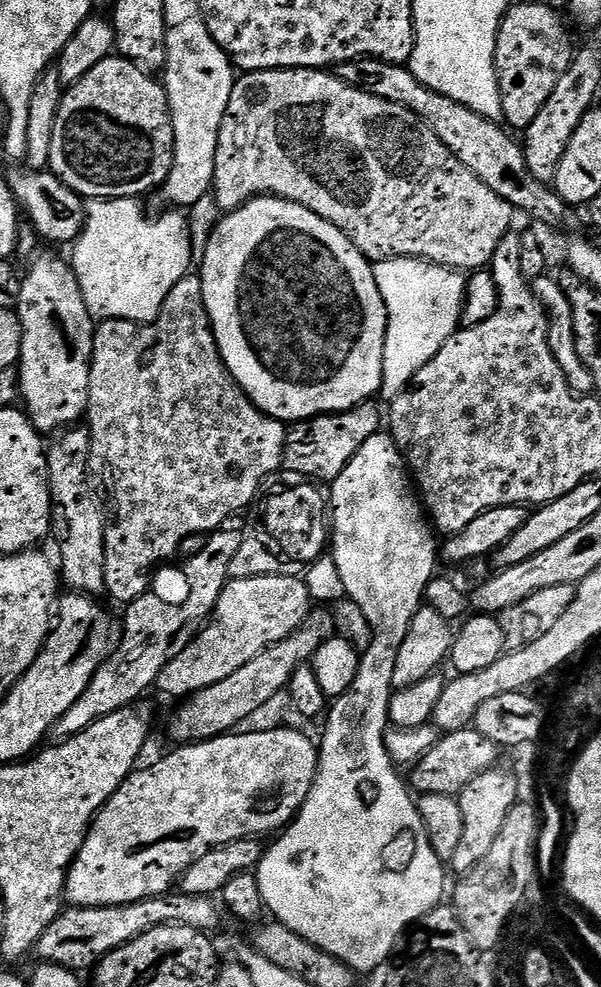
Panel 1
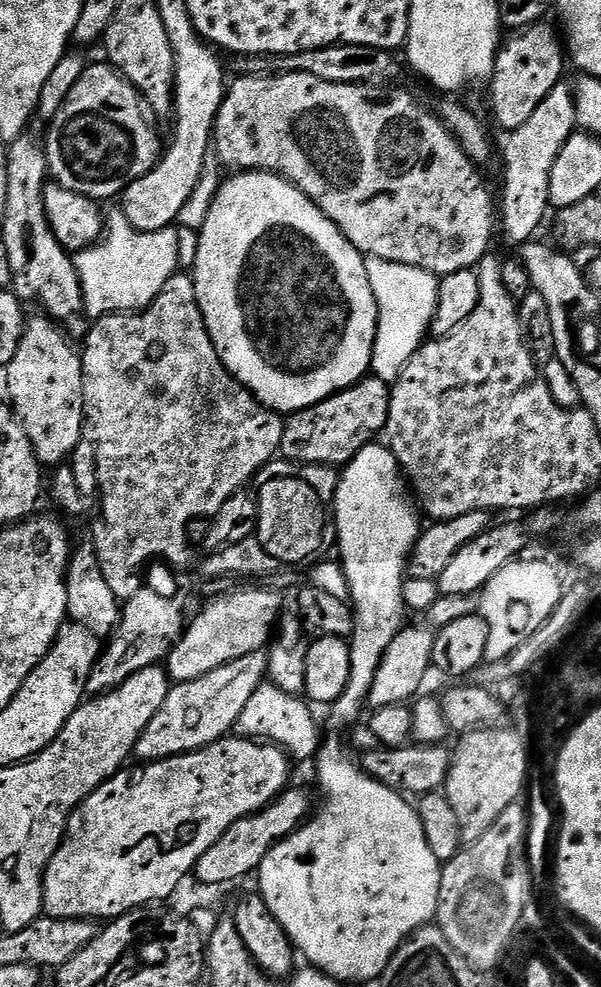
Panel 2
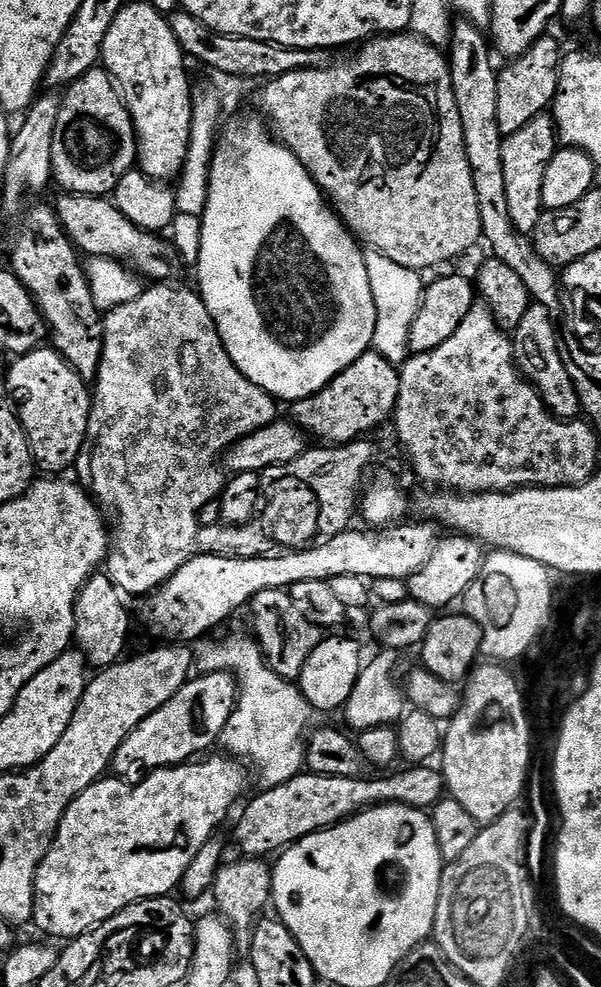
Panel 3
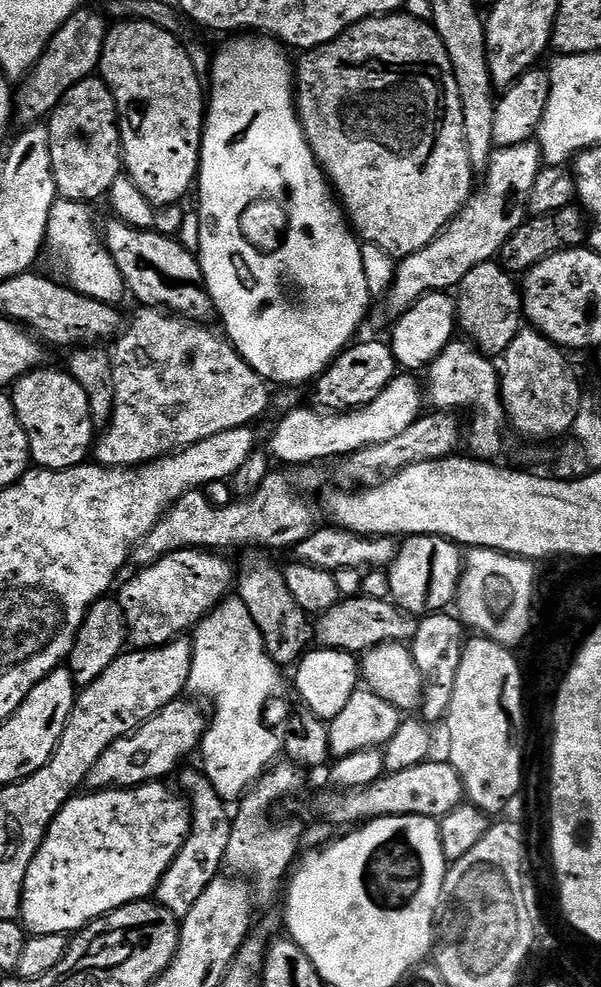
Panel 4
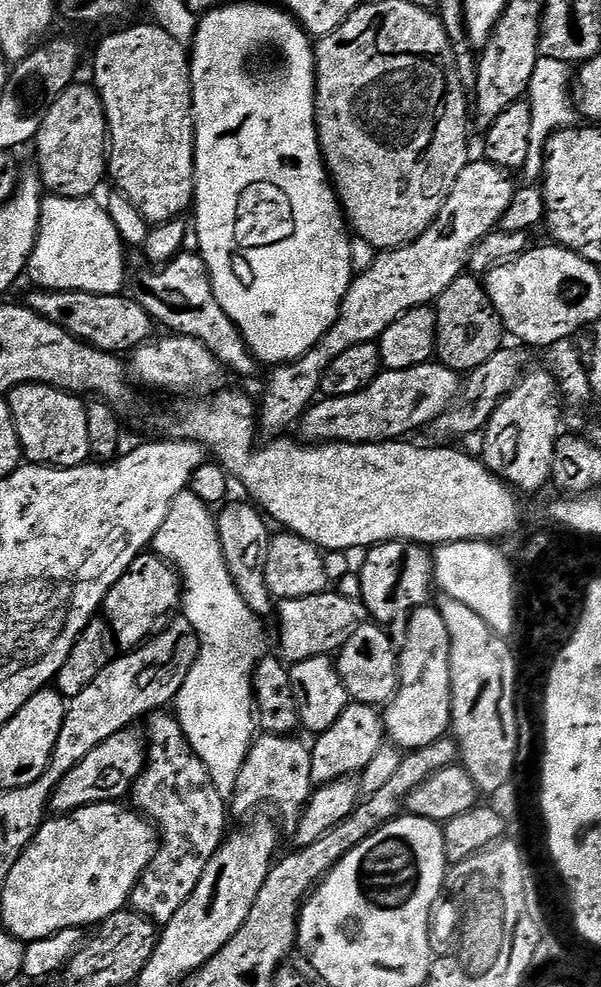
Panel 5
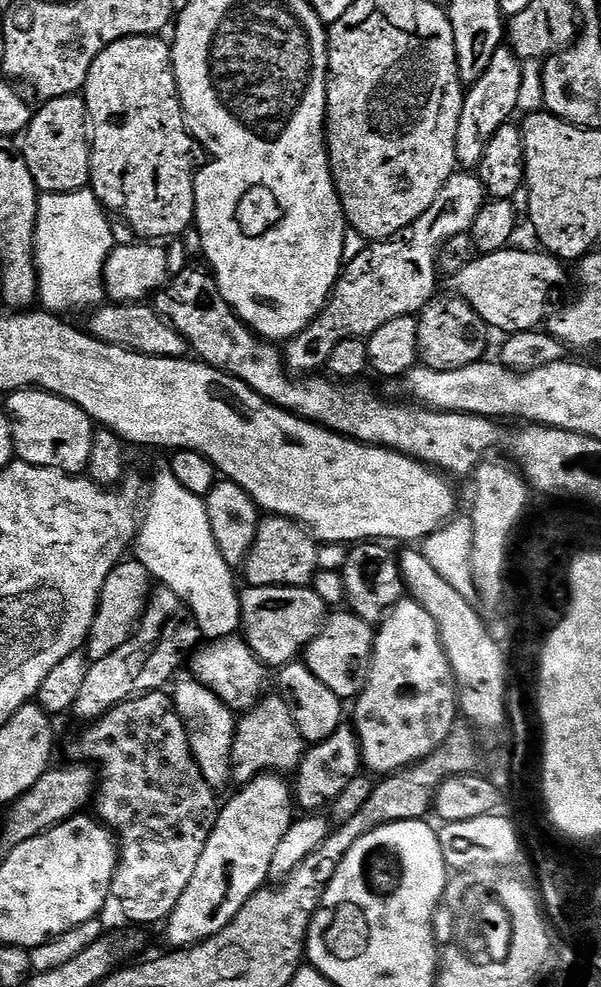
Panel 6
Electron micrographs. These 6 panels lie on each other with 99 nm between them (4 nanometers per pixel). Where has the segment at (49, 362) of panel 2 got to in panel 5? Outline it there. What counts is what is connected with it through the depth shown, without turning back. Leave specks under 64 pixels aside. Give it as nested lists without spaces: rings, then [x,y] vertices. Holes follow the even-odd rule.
[[[20,384],[7,393],[6,399],[25,461],[46,464],[49,468],[73,468],[89,459],[90,438],[86,434],[86,404],[79,395],[52,388],[49,384]]]

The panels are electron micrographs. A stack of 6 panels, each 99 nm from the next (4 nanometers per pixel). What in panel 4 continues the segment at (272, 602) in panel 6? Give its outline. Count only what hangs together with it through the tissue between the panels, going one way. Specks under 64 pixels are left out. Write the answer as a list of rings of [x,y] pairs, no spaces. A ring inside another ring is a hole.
[[[363,594],[357,600],[341,599],[331,608],[319,613],[314,624],[314,640],[322,648],[340,648],[344,652],[363,654],[375,644],[408,642],[414,636],[413,617],[403,613],[395,604],[372,594]]]

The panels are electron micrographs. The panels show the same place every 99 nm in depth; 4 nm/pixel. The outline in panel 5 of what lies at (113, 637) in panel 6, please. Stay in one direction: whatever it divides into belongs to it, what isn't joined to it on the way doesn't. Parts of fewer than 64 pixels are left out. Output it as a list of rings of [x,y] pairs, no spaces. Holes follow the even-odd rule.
[[[141,554],[130,562],[128,569],[114,582],[114,586],[106,594],[102,605],[103,619],[107,620],[111,635],[121,644],[121,649],[135,650],[145,643],[157,631],[156,623],[163,618],[167,612],[177,611],[182,600],[182,581],[175,568],[155,554]]]

